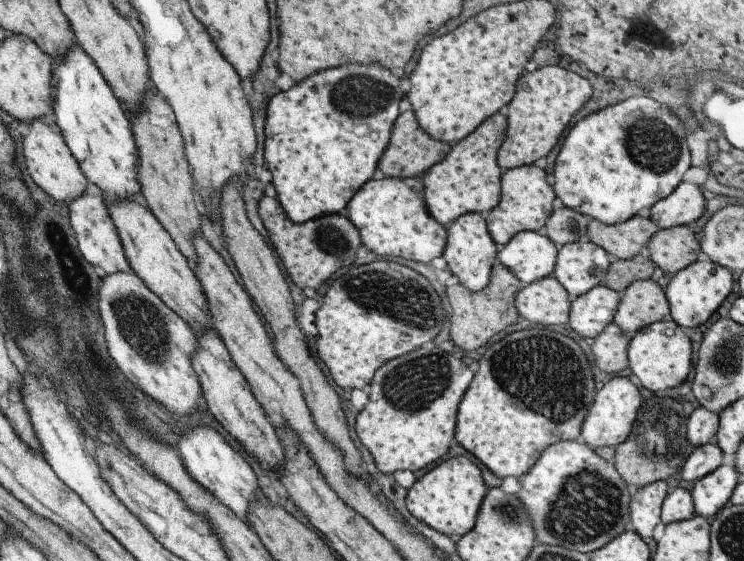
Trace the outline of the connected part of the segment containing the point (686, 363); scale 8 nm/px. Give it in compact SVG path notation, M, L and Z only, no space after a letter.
M671 320L658 321L635 333L628 345L628 360L632 374L640 380L640 386L648 390L670 390L686 380L692 366L690 339L682 328Z

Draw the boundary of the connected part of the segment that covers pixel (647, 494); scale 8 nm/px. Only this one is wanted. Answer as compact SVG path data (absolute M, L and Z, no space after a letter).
M656 481L639 487L630 499L630 522L642 538L652 536L654 528L662 522L662 504L669 493L666 481Z

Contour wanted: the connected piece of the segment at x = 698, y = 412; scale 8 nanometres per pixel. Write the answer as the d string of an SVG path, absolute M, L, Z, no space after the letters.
M700 406L688 417L686 430L690 444L703 447L704 444L714 441L718 432L719 415L708 408Z

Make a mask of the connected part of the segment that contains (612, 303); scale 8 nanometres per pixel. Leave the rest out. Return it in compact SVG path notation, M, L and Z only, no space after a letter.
M607 285L595 286L571 302L568 325L591 341L614 320L620 301L621 294L617 291Z

